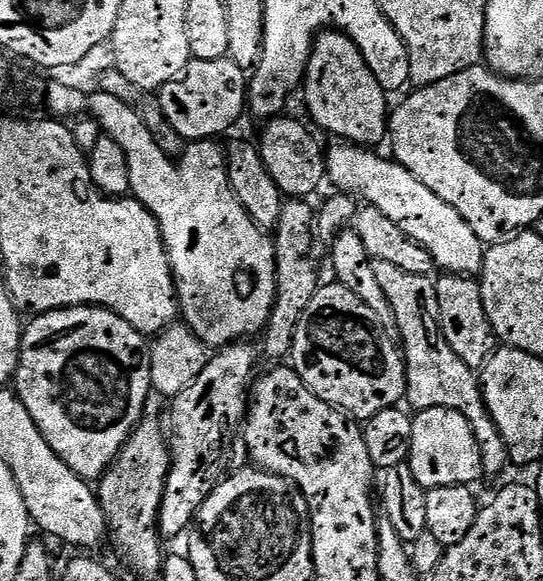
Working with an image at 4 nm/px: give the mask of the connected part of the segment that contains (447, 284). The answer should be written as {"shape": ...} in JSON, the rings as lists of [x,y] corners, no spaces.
{"shape":[[[442,273],[440,277],[441,279],[439,277],[436,279],[435,285],[443,336],[447,344],[455,348],[455,354],[459,356],[459,360],[463,360],[463,364],[478,372],[484,371],[491,356],[499,348],[499,343],[491,328],[491,320],[487,320],[487,308],[483,308],[480,281],[476,277],[464,274]]]}

